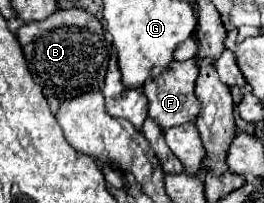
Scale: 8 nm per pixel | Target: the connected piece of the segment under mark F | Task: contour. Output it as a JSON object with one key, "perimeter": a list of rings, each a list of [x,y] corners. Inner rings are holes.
{"perimeter":[[[185,60],[185,62],[173,62],[167,72],[163,72],[159,78],[149,80],[149,84],[143,84],[143,92],[149,100],[149,118],[153,118],[161,128],[179,126],[185,122],[193,122],[199,112],[199,102],[195,98],[195,80],[199,74],[197,60]]]}

